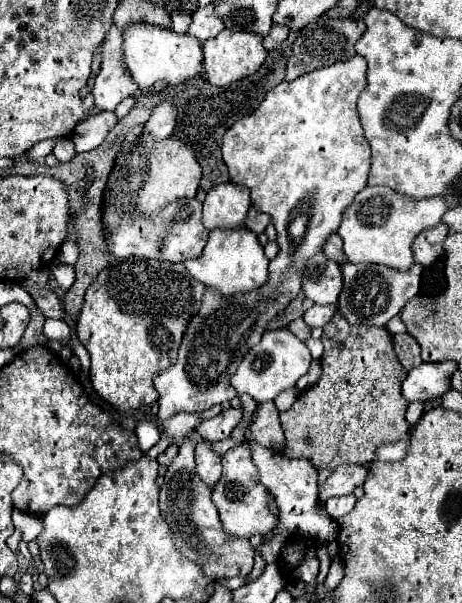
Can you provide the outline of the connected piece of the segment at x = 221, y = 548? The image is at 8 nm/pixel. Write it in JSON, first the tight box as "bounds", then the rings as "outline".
{"bounds":[159,439,253,579],"outline":[[[183,439],[177,457],[165,473],[165,483],[161,487],[159,507],[169,525],[175,531],[175,545],[183,557],[203,567],[205,575],[211,579],[219,577],[247,577],[253,569],[253,547],[247,539],[229,537],[221,529],[217,507],[211,501],[211,487],[205,485],[195,475],[195,441]]]}

